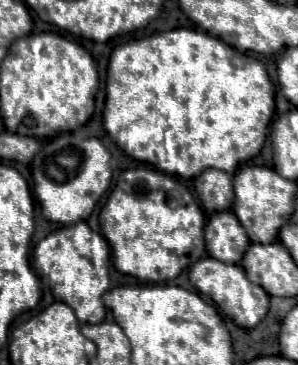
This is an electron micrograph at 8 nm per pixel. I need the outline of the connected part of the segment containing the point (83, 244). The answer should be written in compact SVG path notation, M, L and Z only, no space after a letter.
M84 222L66 226L62 230L52 232L44 240L40 240L33 249L33 270L38 277L48 278L54 298L68 304L76 318L82 324L100 324L106 316L106 306L102 302L102 294L110 286L108 278L108 246L98 252L98 234L92 232Z

